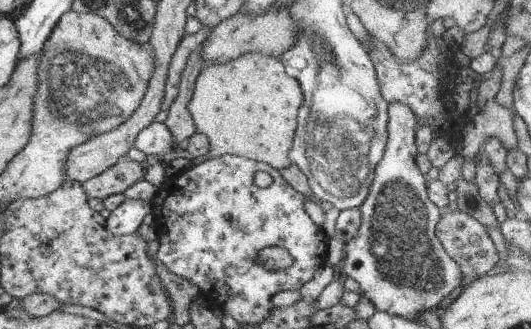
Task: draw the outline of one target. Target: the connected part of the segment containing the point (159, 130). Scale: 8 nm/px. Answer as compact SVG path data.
M151 122L147 124L134 139L134 148L154 160L157 155L165 155L171 149L177 149L171 132L165 127L164 122Z

